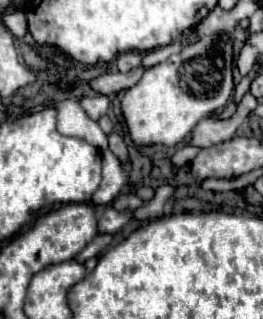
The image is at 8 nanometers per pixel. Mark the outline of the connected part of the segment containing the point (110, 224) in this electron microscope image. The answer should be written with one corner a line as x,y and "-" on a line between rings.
113,207
104,208
98,218
99,234
114,234
119,231
132,217
132,212
118,212

